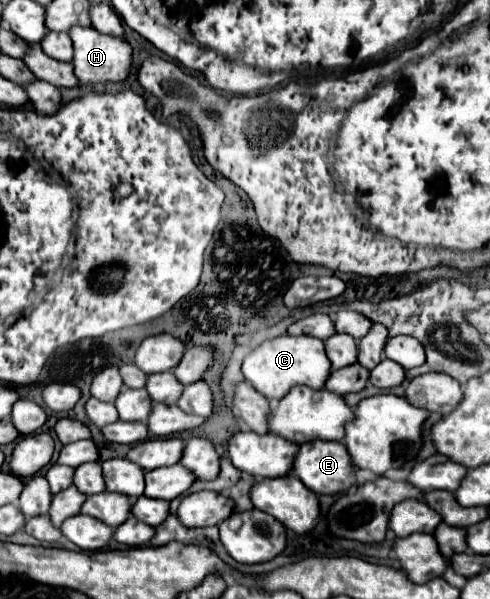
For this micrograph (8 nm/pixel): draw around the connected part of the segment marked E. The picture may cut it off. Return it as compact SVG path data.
M313 440L299 448L293 474L315 494L341 494L347 492L351 486L357 486L353 468L355 466L349 460L349 452L345 452L345 444Z

